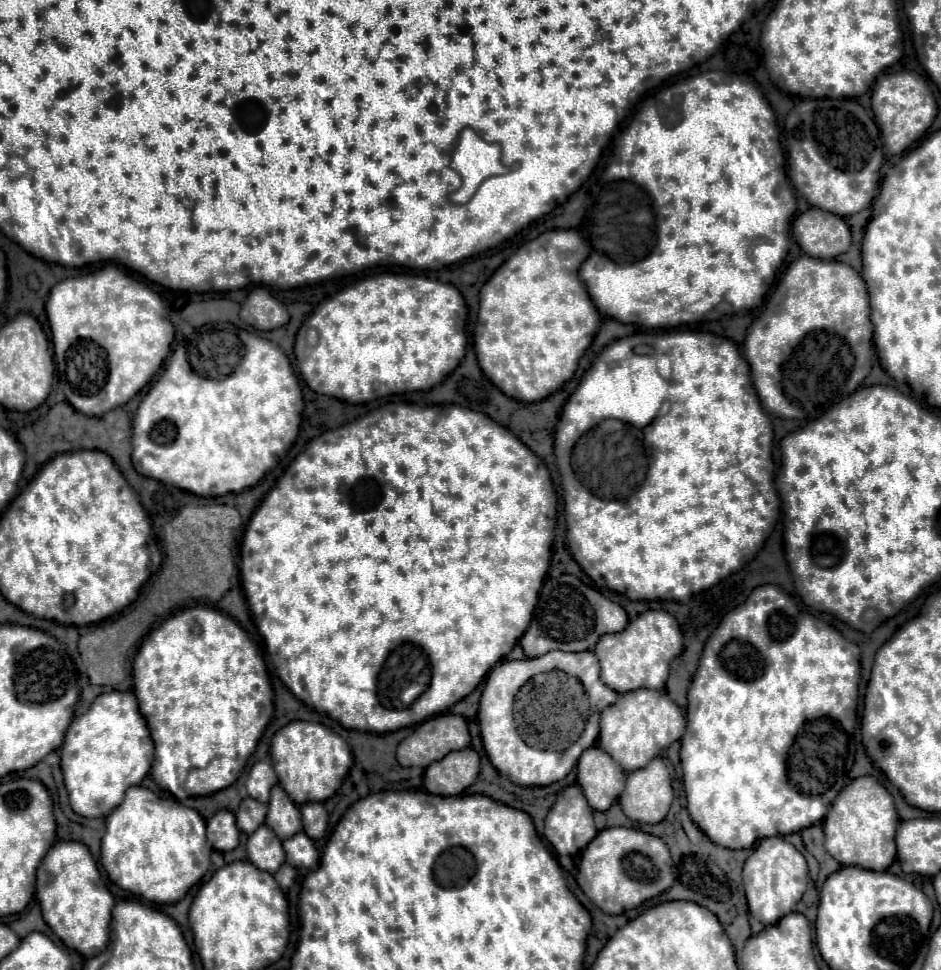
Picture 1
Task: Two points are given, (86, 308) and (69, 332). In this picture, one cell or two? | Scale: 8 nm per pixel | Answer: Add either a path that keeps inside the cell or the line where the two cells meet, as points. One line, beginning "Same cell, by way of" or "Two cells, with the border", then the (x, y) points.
Same cell, by way of (73, 319)

